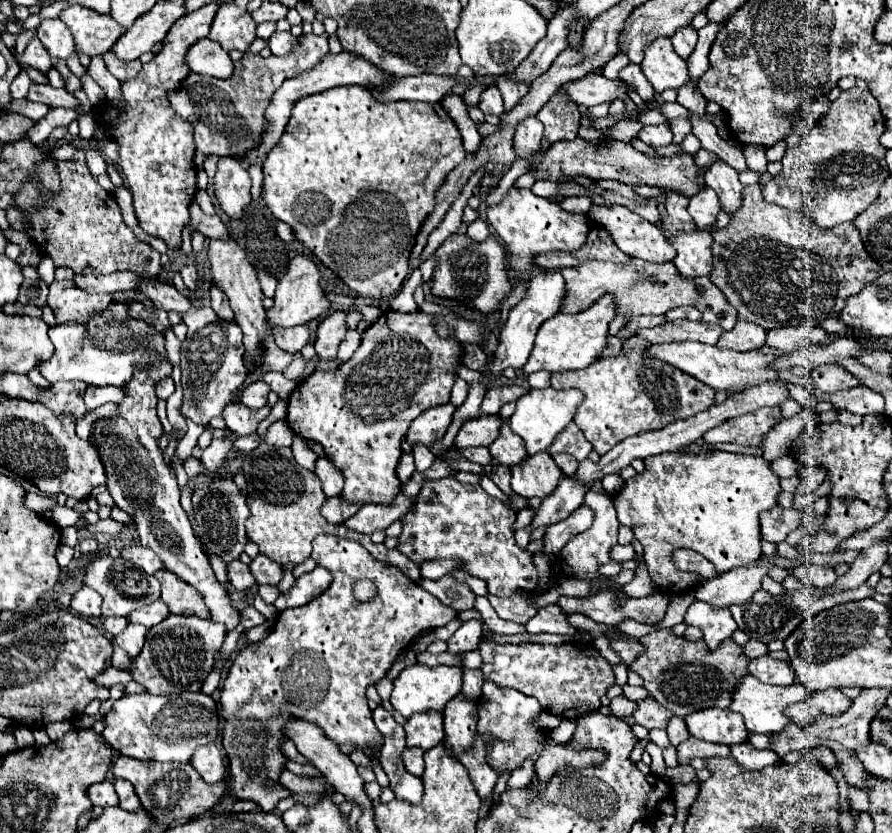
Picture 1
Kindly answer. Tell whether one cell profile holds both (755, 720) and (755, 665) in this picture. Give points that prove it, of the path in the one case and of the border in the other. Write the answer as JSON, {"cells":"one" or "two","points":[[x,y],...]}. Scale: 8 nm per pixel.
{"cells":"two","points":[[749,674],[756,677],[756,679],[762,681],[762,683],[766,683],[766,685],[788,686],[793,685],[797,681]]}

